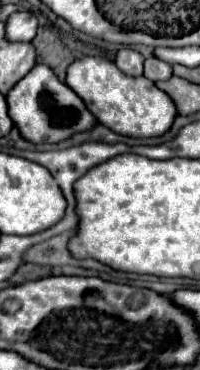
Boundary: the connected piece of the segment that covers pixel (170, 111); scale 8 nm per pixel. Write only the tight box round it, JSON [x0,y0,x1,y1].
[67,57,177,137]

